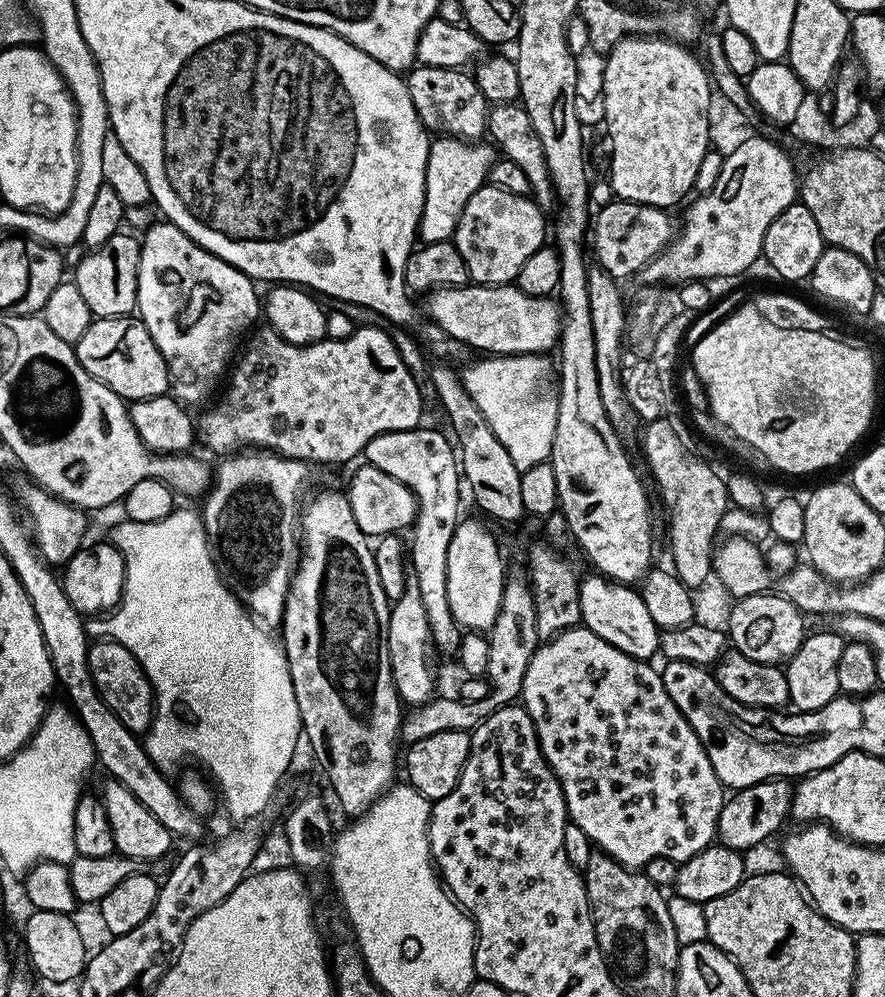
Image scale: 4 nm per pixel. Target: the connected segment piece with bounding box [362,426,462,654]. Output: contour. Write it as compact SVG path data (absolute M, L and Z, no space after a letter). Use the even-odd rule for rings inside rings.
M424 427L375 436L364 448L362 456L367 463L390 474L390 478L398 478L398 482L406 485L416 496L416 522L410 529L410 568L414 573L414 588L422 594L422 606L426 608L426 618L430 622L433 645L439 651L441 648L452 654L460 646L462 629L454 614L450 614L450 602L446 594L446 558L450 550L450 538L462 516L462 469L453 441L447 435L444 437L442 433Z

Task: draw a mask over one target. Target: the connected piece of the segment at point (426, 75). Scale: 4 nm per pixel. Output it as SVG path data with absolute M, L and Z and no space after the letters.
M420 64L407 73L410 102L429 133L455 136L457 140L479 141L488 127L488 99L467 71Z

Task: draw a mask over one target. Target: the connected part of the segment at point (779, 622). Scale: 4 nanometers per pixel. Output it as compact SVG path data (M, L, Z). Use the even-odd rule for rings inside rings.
M783 594L772 595L739 597L732 605L726 635L731 647L741 652L747 660L780 666L791 660L792 655L800 649L806 635L805 617Z

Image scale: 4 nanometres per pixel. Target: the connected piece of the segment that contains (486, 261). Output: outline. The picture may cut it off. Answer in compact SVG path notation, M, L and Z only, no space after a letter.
M485 183L466 202L458 218L454 243L462 262L466 262L468 278L474 284L511 284L530 254L545 247L545 209L528 196L510 194Z

